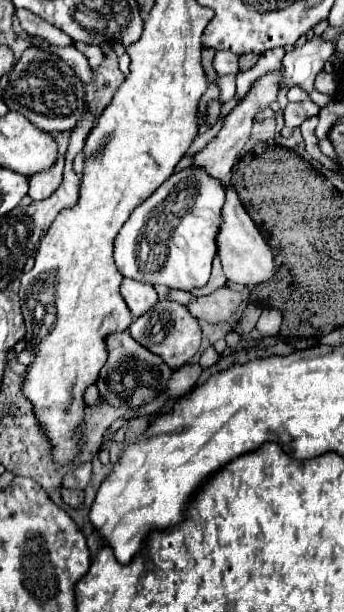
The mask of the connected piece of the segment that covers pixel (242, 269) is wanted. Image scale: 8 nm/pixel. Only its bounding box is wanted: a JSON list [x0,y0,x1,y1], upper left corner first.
[217,184,275,286]

